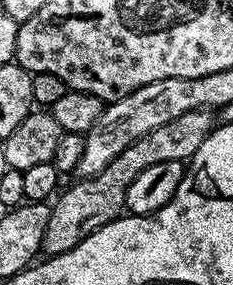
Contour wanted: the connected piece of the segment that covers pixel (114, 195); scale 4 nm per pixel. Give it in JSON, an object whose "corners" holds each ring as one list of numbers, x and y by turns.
{"corners":[[211,110,188,111,188,115,179,115,172,119,172,123,164,123,164,127,156,127,156,131,148,131,148,135,136,139,136,143,120,151,120,155,116,155,116,159,112,159,112,163,108,163,104,171,75,180,75,185,70,185,67,189,65,186,50,205,48,231,44,235,42,253,55,257,64,251,70,251,72,247,76,247,76,243,88,239,92,231,123,216,126,192,128,187,132,187,132,179,136,179,136,175,140,175,144,167,152,167,152,163,185,162,198,150,200,143,204,143,215,123,216,117]]}

